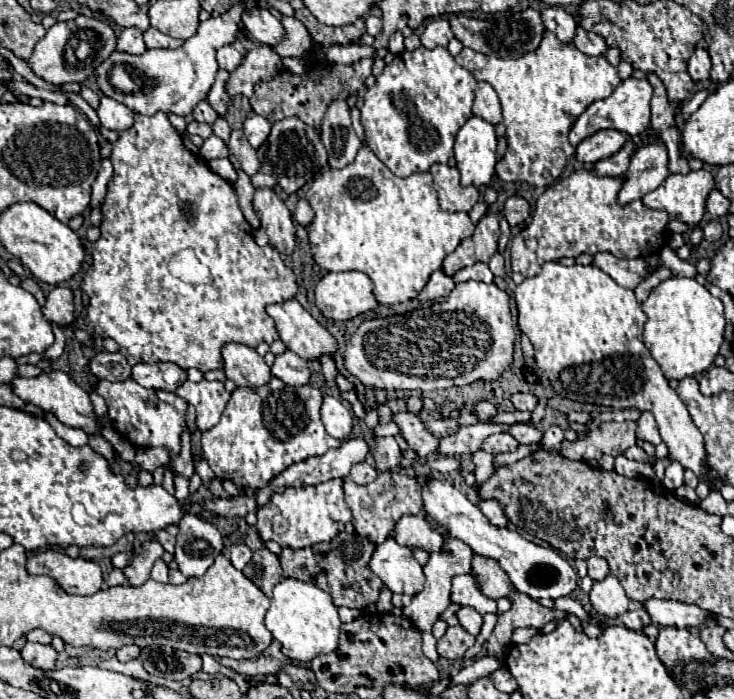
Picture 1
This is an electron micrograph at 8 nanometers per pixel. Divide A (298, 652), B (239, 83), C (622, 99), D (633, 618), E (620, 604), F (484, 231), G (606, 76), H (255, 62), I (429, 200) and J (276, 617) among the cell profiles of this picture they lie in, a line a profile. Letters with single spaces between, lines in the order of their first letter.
A J
B H
C
D
E
F
G
I

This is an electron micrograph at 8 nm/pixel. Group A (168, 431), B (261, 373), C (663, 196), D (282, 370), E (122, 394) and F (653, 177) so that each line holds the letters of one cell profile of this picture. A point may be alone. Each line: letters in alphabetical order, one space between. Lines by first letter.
A E
B
C
D
F

